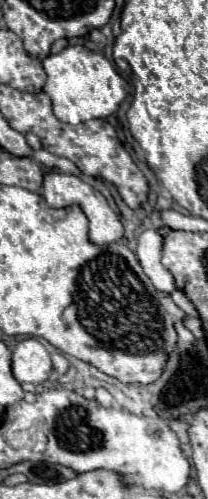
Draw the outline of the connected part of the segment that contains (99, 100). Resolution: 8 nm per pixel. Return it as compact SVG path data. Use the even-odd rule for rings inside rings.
M84 45L66 47L58 55L48 55L42 61L42 65L48 73L44 91L52 99L54 115L60 121L70 123L70 125L78 125L78 123L98 119L98 117L106 119L108 115L118 111L120 103L128 95L126 89L130 89L126 79L122 79L116 73L116 69L110 65L110 61L102 53L90 51Z

